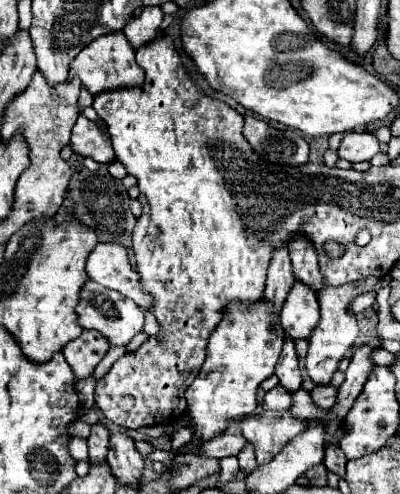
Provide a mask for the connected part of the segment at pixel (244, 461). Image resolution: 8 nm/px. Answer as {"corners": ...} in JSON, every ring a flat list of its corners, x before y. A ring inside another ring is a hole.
{"corners":[[247,444,247,448,245,450,241,450,241,454,237,456,239,458,239,468,241,468,241,472,245,474,245,476,249,476,249,472,251,470,257,470,257,460,255,460,255,454,253,454,253,446,251,444]]}

